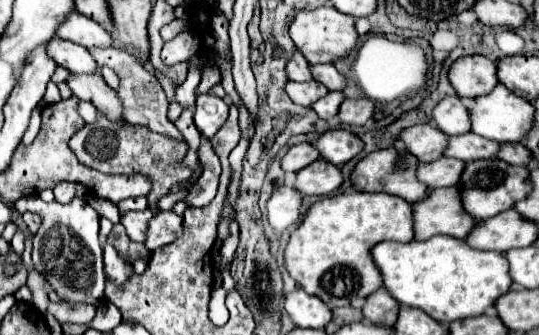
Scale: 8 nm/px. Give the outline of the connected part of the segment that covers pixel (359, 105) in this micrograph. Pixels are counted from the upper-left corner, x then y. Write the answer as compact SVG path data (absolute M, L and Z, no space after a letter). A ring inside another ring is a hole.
M367 98L361 100L343 100L339 106L339 122L351 126L363 126L373 116L373 102Z

